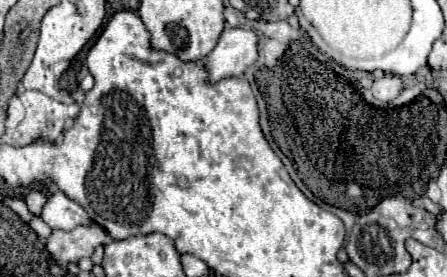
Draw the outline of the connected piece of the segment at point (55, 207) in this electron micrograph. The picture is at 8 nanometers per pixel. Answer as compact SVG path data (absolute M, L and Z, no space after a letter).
M56 192L54 196L48 198L40 218L54 230L72 230L80 224L90 222L90 216L86 214L86 210L62 192Z

